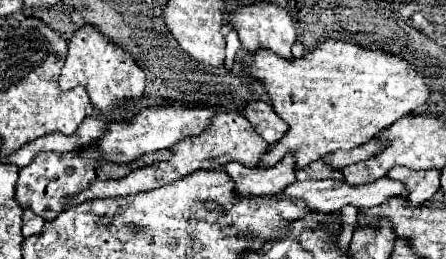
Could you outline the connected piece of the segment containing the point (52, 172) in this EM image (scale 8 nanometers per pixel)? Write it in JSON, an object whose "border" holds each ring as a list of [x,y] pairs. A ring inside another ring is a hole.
{"border":[[[166,148],[162,152],[152,152],[152,154],[140,156],[138,160],[132,160],[128,164],[102,164],[102,168],[90,168],[90,152],[80,152],[80,150],[66,152],[66,154],[40,152],[28,166],[20,168],[20,176],[18,176],[18,184],[16,184],[16,200],[20,202],[22,208],[32,208],[44,220],[54,220],[60,212],[66,210],[64,200],[86,190],[88,184],[92,184],[96,180],[128,176],[128,172],[132,172],[134,168],[140,168],[140,166],[152,164],[152,162],[164,162],[170,156],[172,156],[172,150]]]}

